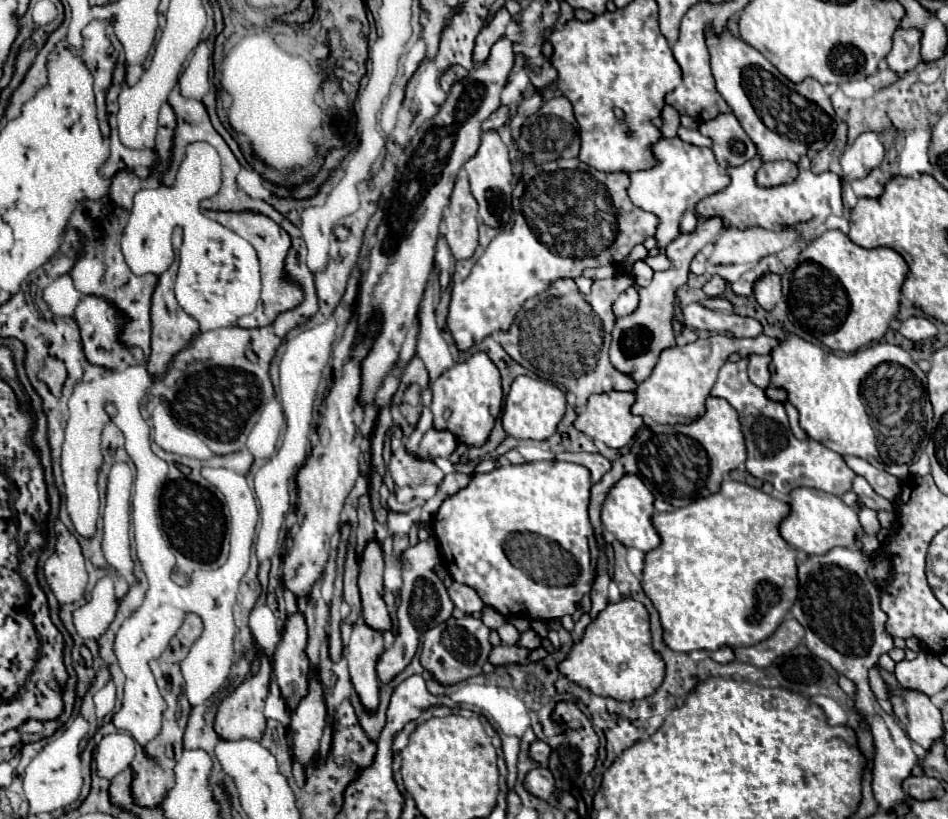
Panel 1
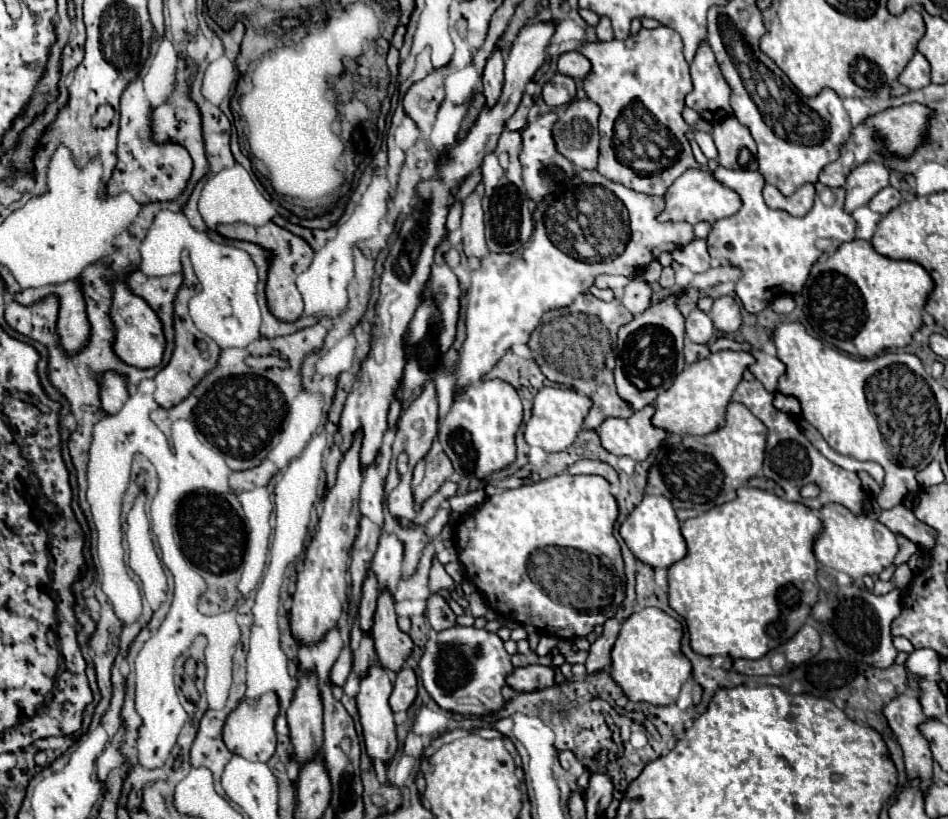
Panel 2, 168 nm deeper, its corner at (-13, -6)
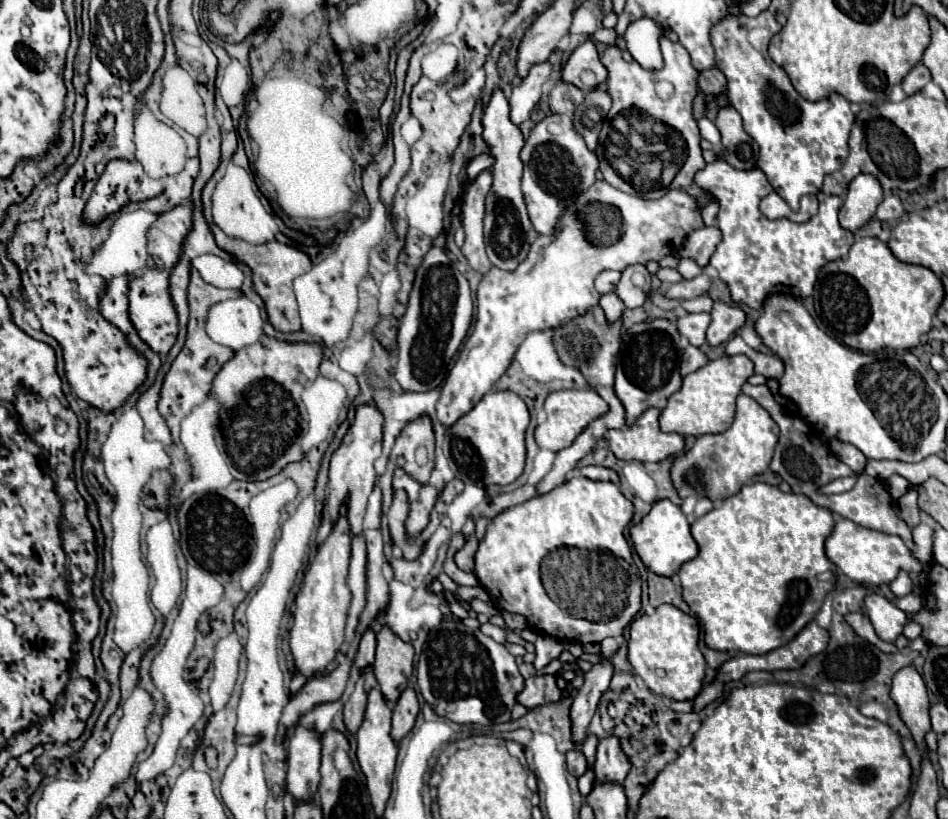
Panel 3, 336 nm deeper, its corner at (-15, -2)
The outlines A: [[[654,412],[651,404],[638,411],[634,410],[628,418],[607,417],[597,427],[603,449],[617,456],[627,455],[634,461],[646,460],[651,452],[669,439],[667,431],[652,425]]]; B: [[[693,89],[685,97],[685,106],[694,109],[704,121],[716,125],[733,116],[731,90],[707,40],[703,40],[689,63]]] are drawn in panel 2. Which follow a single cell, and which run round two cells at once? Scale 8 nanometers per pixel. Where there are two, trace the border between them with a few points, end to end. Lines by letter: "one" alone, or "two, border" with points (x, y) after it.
A: one
B: one

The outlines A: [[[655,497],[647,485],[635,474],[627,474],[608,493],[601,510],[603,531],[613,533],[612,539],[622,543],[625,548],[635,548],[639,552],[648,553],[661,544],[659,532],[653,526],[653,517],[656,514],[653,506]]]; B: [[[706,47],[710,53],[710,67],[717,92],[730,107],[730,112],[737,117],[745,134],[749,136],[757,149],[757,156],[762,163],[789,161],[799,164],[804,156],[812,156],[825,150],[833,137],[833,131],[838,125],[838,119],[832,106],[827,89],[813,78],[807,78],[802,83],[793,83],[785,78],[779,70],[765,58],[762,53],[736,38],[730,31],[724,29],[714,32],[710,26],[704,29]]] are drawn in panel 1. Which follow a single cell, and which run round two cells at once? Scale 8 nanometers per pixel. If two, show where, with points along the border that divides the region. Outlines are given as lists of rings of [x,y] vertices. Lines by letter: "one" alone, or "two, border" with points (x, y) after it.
A: one
B: one

